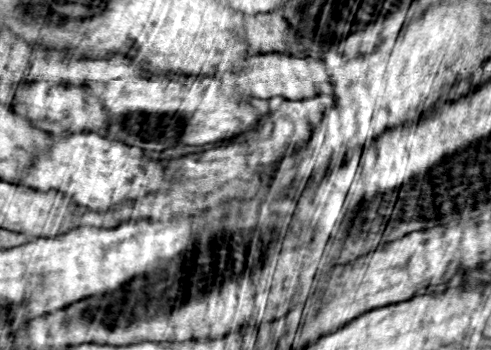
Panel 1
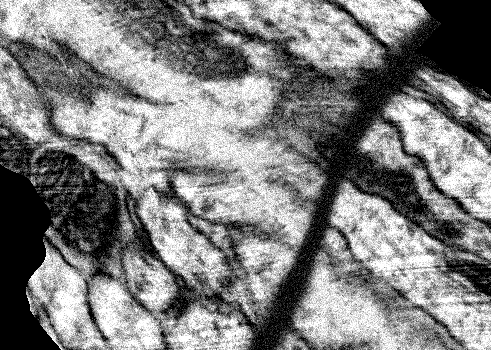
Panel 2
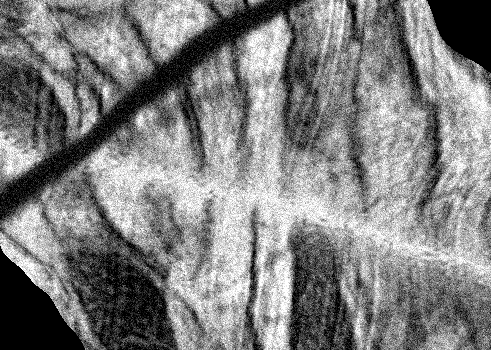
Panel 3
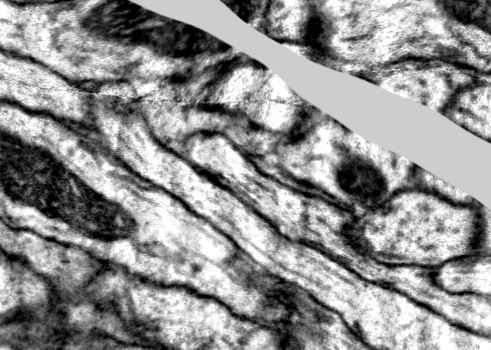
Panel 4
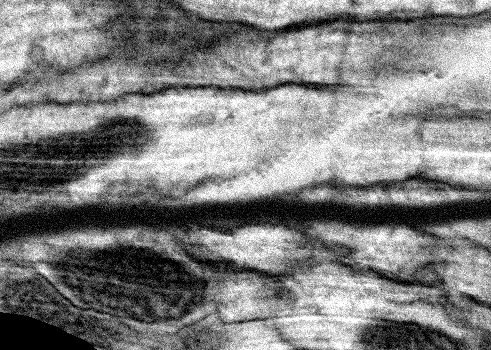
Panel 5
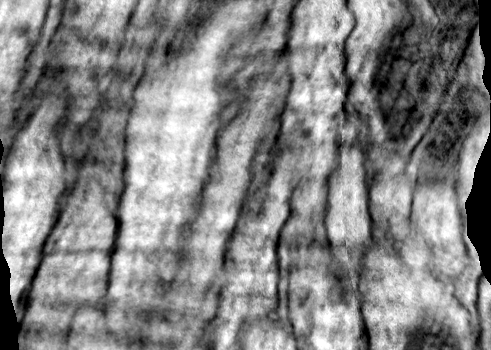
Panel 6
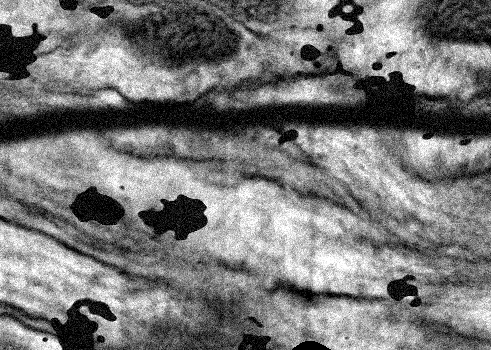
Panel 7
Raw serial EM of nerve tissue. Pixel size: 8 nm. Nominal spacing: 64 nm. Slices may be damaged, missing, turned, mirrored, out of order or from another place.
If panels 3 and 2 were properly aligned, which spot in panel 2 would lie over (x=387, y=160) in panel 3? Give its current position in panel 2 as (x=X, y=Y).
(x=346, y=66)

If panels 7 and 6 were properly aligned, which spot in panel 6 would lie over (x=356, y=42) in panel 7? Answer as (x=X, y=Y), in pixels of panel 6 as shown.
(x=402, y=275)

